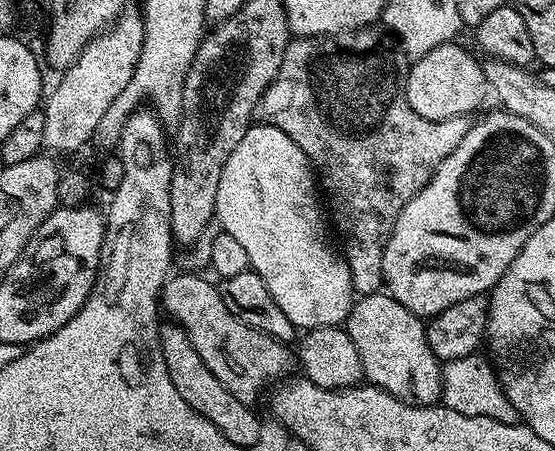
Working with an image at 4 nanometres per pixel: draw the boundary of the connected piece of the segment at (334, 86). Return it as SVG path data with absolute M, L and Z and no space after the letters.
M380 25L363 26L359 30L350 30L347 34L339 34L333 37L315 38L312 39L311 46L313 46L313 51L310 52L309 59L294 74L289 71L289 68L282 69L274 82L266 88L265 94L261 98L259 114L260 117L265 117L262 119L268 125L287 132L287 136L291 136L291 140L295 140L295 144L299 144L299 148L303 148L303 152L309 157L310 163L312 163L316 173L319 175L319 186L327 199L327 206L333 209L331 222L335 230L335 225L337 225L337 230L341 233L342 243L340 242L340 245L343 247L345 263L349 265L351 284L354 291L361 296L375 294L385 286L383 256L387 248L387 240L395 228L395 220L399 216L399 212L403 212L403 208L407 203L433 179L433 173L439 168L441 161L447 156L451 156L451 152L455 152L457 145L467 136L471 122L468 117L448 118L438 122L427 120L423 116L419 116L419 112L415 112L415 108L411 108L411 104L407 104L405 80L409 77L410 55L402 50L401 43L397 41L396 37L388 29L382 28Z

